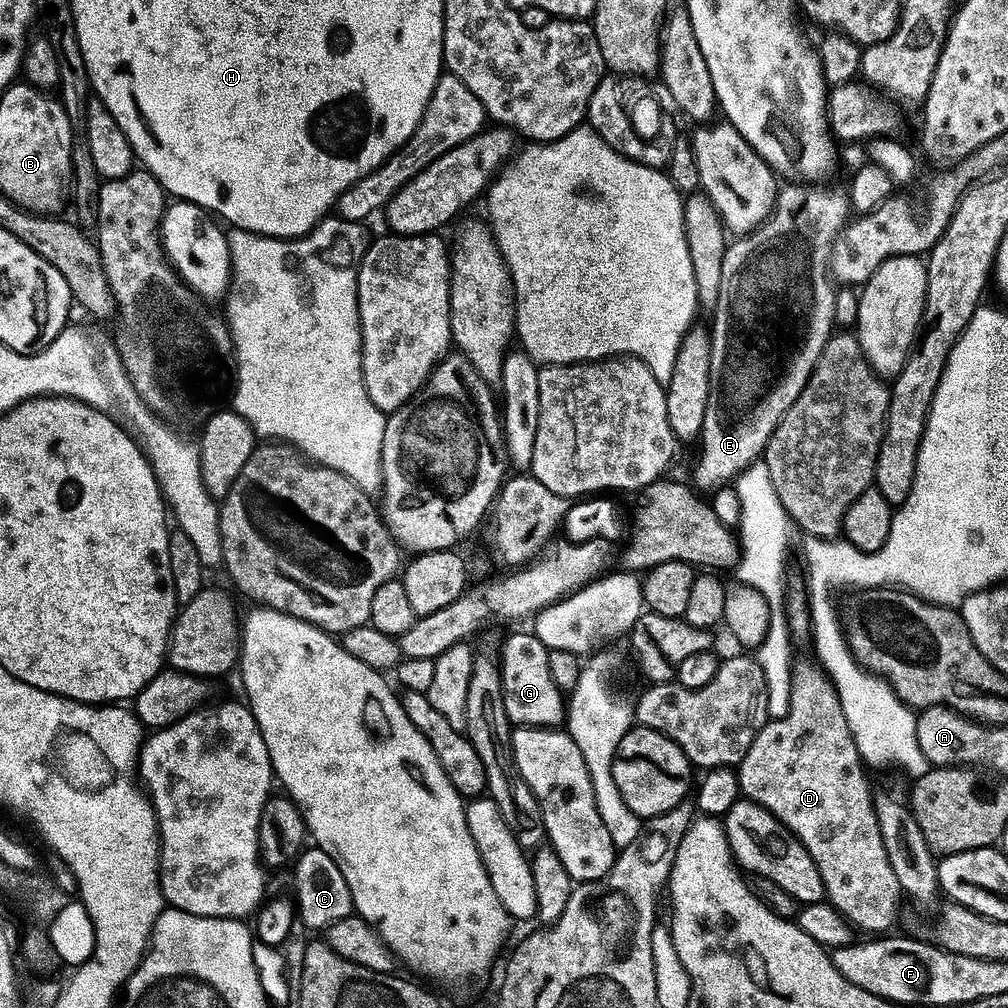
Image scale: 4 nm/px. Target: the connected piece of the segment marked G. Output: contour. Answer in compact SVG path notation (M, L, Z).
M535 634L512 636L504 644L504 653L498 656L500 683L504 689L504 709L509 721L522 728L556 728L566 720L566 696L555 684L550 670L550 650Z

